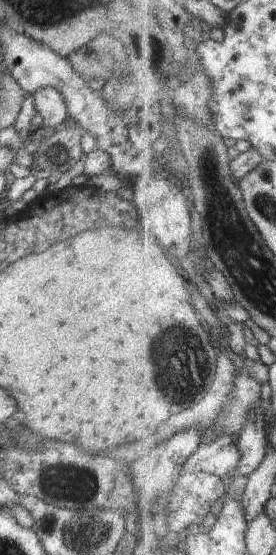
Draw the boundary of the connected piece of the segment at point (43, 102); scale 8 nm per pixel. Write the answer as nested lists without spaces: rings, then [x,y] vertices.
[[[43,87],[33,93],[36,111],[42,115],[43,126],[36,134],[49,135],[69,120],[67,107],[62,94],[56,88]]]

